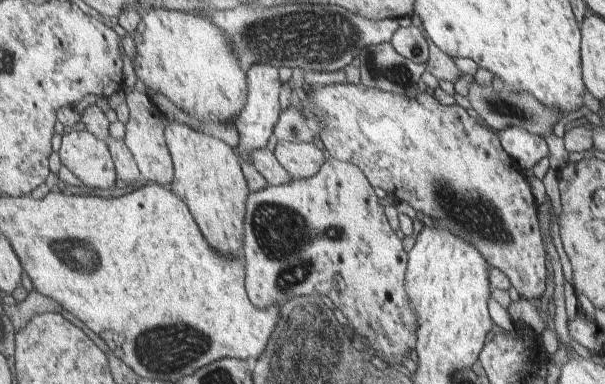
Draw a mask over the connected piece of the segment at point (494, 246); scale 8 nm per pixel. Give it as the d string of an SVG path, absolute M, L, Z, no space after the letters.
M363 82L361 84L314 85L309 99L312 104L315 104L319 108L320 112L323 112L322 123L325 128L321 133L321 140L331 156L342 162L351 162L358 165L376 188L384 189L388 195L396 198L397 201L405 200L416 211L422 211L424 215L430 216L436 223L440 221L453 233L468 238L485 254L485 257L493 268L499 268L510 277L514 288L524 298L542 300L550 292L553 283L552 268L548 253L546 253L546 241L544 241L544 235L542 235L540 217L538 217L538 207L541 199L539 199L539 195L536 195L538 192L535 190L535 187L530 187L530 181L528 181L528 177L522 171L523 169L504 148L502 139L498 137L498 133L495 135L493 129L483 122L472 110L464 109L464 107L460 107L457 104L452 105L452 107L446 107L427 88L421 91L421 95L418 98L412 99L377 88L367 88Z

